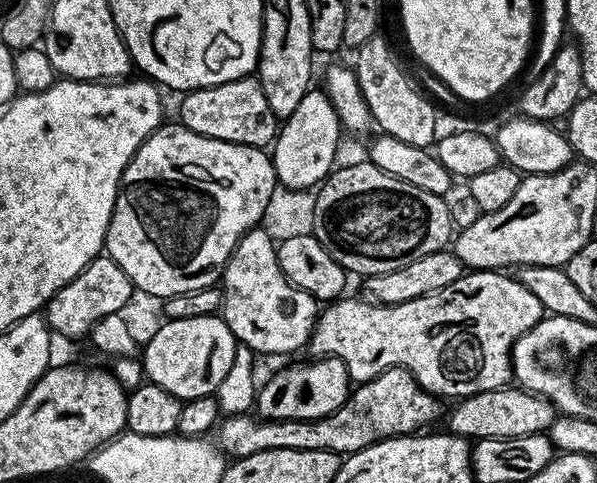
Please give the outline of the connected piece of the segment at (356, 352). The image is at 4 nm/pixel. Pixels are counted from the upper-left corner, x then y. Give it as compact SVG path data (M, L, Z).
M470 270L456 282L444 286L438 292L433 292L420 298L412 298L408 302L400 302L399 304L379 304L377 302L371 302L369 299L366 299L367 301L346 299L339 298L327 303L321 309L318 323L314 325L314 332L310 335L308 345L309 355L314 358L337 356L338 359L346 363L346 369L348 370L351 381L357 382L358 384L366 384L369 380L376 378L384 370L388 370L389 368L407 368L416 378L416 382L420 382L420 386L424 390L428 390L433 396L439 398L447 398L446 396L461 398L471 396L472 394L480 394L484 390L496 390L497 388L507 387L512 380L512 353L514 351L514 343L525 332L532 330L532 326L536 326L544 318L544 310L540 306L540 298L536 298L536 294L531 294L529 290L524 290L524 286L517 278L502 270Z

